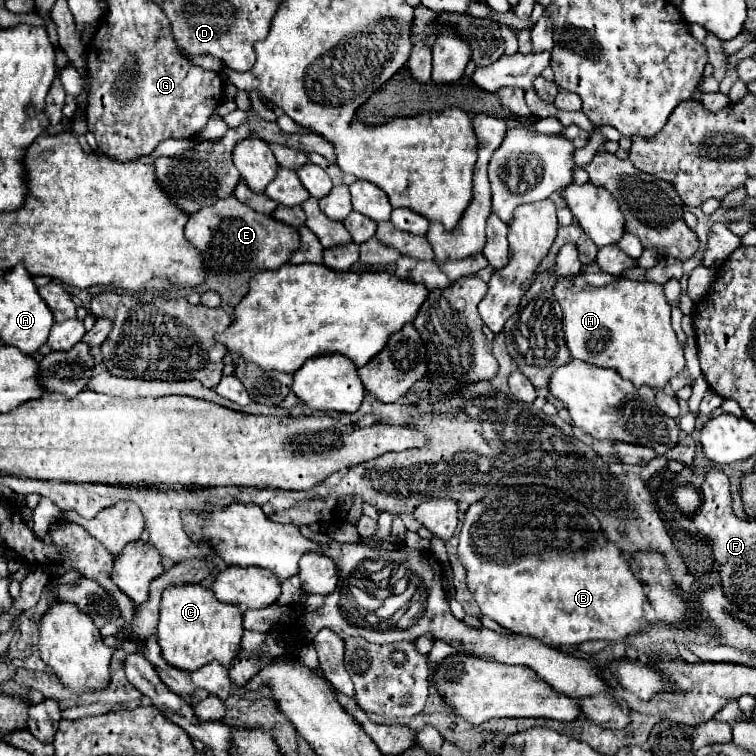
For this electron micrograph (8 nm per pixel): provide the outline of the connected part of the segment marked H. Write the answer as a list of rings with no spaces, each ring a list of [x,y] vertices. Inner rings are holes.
[[[581,274],[557,278],[557,284],[553,288],[553,296],[561,304],[563,310],[563,332],[565,332],[565,344],[573,358],[589,362],[593,366],[605,366],[615,368],[625,380],[633,382],[637,388],[647,384],[655,390],[663,388],[669,378],[677,376],[685,368],[683,348],[677,340],[677,334],[671,326],[671,306],[665,300],[663,286],[655,282],[633,282],[633,280],[619,280],[611,282],[607,286],[595,288],[587,284],[587,280]]]

